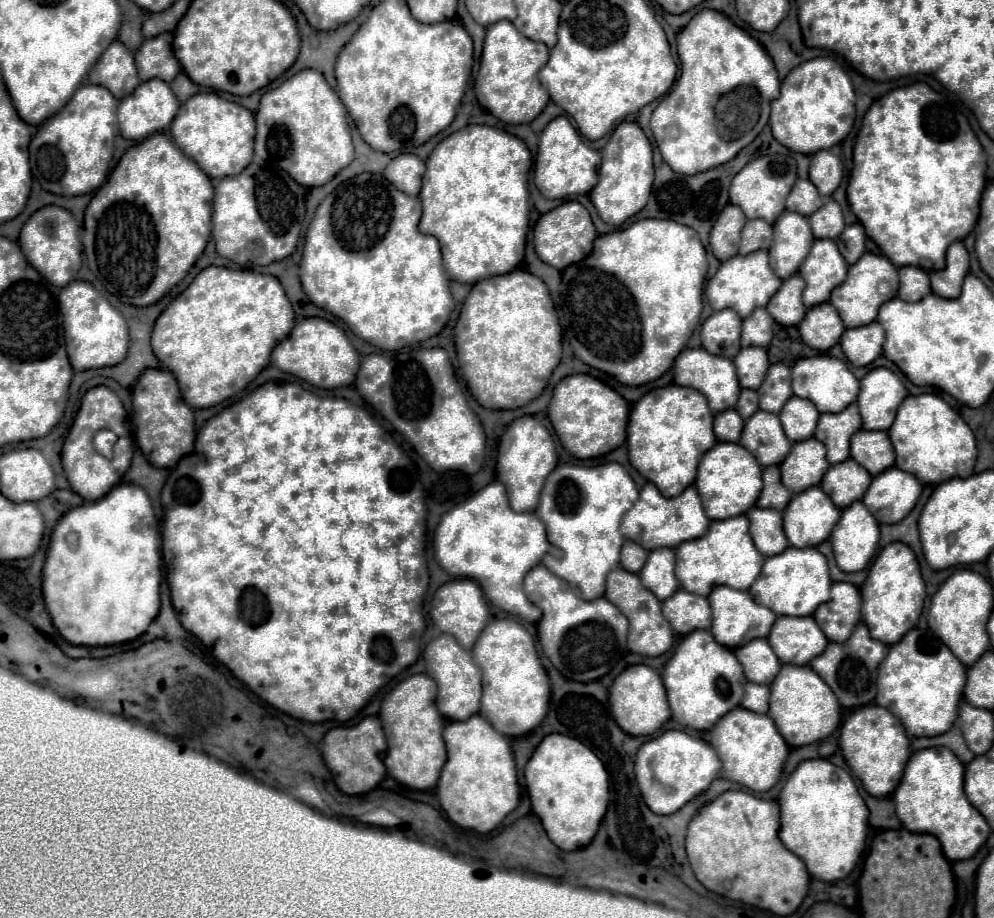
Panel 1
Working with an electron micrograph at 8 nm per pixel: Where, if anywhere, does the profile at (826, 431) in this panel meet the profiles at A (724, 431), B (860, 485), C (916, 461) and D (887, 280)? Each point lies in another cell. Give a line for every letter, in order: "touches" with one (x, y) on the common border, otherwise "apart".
A: apart
B: touches (841, 461)
C: apart
D: apart

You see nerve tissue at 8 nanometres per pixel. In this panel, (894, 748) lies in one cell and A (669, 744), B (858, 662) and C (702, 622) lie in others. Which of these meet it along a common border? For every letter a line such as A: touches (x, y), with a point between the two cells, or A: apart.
A: apart
B: touches (860, 706)
C: apart

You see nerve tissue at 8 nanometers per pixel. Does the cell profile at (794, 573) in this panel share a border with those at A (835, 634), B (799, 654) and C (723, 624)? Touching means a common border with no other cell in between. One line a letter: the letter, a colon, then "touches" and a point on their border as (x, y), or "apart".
A: touches (825, 601)
B: touches (795, 615)
C: touches (761, 604)

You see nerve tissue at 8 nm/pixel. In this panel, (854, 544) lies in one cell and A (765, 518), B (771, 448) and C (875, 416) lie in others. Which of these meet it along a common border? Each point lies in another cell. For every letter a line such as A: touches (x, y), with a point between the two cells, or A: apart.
A: apart
B: apart
C: apart

